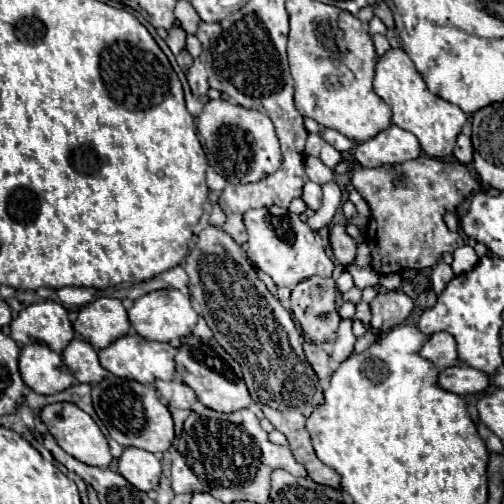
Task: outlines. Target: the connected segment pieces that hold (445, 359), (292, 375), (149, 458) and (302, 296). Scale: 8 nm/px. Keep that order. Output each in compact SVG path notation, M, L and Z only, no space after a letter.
M448 332L432 334L420 350L420 356L436 364L438 368L448 368L458 362L456 356L456 342Z
M208 226L198 234L198 242L184 260L190 278L190 296L198 314L208 322L218 344L240 364L252 400L262 408L264 416L280 430L290 444L296 460L306 468L316 484L340 488L340 476L334 468L322 464L314 454L306 420L310 412L322 404L322 388L318 376L302 354L290 346L290 336L280 322L292 322L290 314L278 298L274 298L264 282L248 264L244 250L220 228Z
M124 448L118 460L118 472L138 490L150 492L158 486L160 480L160 460L140 448Z
M320 276L302 280L292 290L292 314L304 334L316 344L330 344L338 336L342 318L332 294L338 294L334 290L334 280Z

